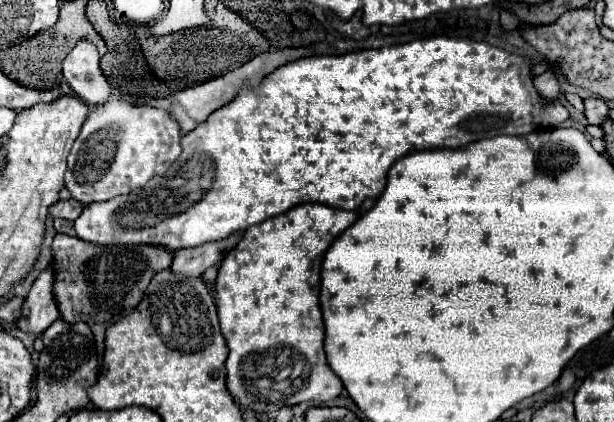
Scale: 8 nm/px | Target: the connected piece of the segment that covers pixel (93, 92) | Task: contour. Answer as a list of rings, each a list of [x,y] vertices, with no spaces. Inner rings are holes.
[[[77,42],[63,60],[63,78],[83,102],[103,104],[111,98],[111,84],[103,76],[101,58],[89,42]]]

